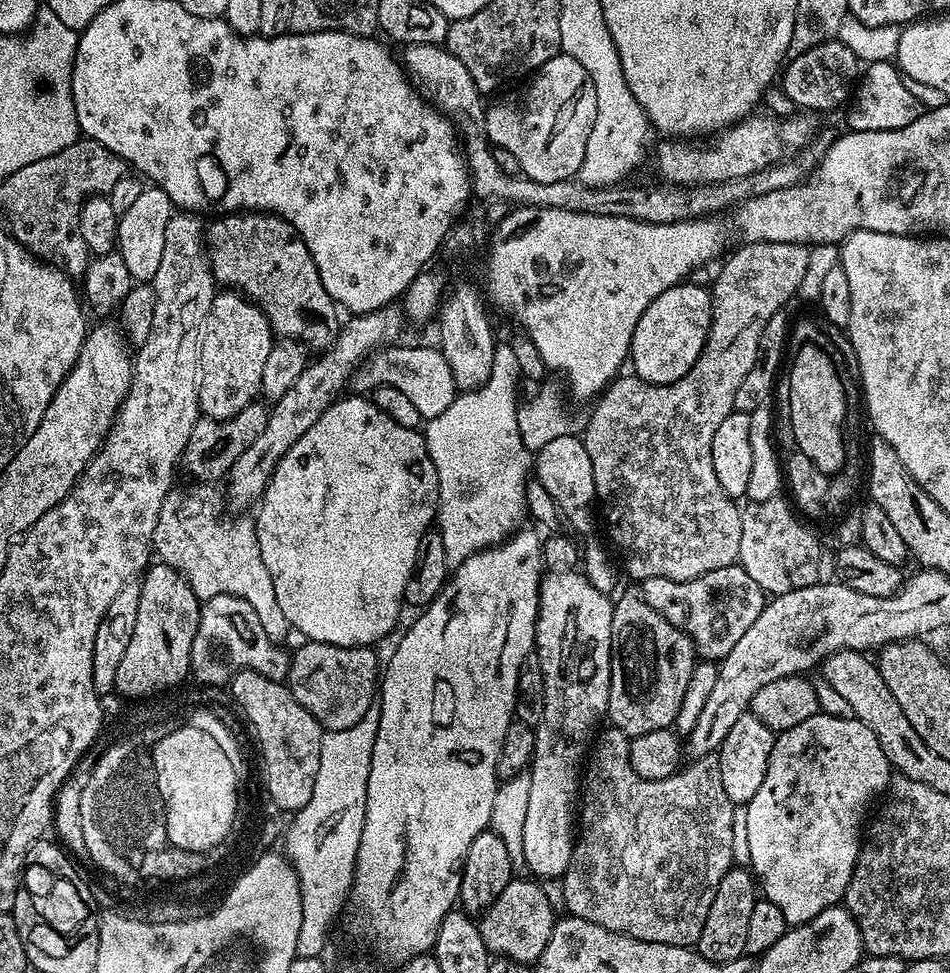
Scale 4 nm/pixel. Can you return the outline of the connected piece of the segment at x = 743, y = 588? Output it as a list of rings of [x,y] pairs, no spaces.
[[[739,563],[710,570],[710,574],[687,581],[686,588],[688,593],[684,601],[670,612],[671,622],[684,629],[696,647],[697,657],[708,662],[719,662],[726,654],[730,654],[730,650],[734,650],[742,634],[754,626],[766,603],[762,586],[758,586],[758,582],[754,582],[754,578],[750,578],[750,574],[746,574]]]

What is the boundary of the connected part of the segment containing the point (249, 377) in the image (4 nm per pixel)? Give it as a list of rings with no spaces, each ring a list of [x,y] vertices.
[[[217,291],[210,306],[210,318],[206,318],[206,330],[202,338],[202,366],[200,367],[200,411],[209,420],[225,420],[238,410],[253,403],[260,396],[262,369],[274,343],[274,333],[266,314],[239,292]]]

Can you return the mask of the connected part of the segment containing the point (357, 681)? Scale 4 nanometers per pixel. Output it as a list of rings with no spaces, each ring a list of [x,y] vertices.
[[[309,640],[301,643],[301,645],[296,653],[294,651],[291,653],[288,661],[286,683],[294,694],[294,698],[298,698],[298,702],[302,706],[306,706],[306,710],[310,710],[310,714],[314,714],[314,718],[320,723],[320,727],[327,731],[346,730],[350,726],[362,722],[365,714],[373,711],[374,701],[378,696],[378,681],[382,676],[382,660],[376,657],[377,649],[372,646],[363,648],[334,646],[317,640]]]

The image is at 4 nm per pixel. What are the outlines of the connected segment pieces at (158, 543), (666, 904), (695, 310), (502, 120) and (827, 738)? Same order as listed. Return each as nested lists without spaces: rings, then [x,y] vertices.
[[[196,482],[191,486],[173,487],[162,502],[158,526],[154,526],[153,553],[159,563],[168,564],[183,574],[201,602],[215,596],[237,596],[250,602],[254,614],[258,614],[258,622],[262,622],[262,630],[266,630],[266,638],[284,642],[290,625],[286,614],[282,614],[282,606],[278,606],[270,570],[262,562],[255,523],[244,514],[237,515],[240,516],[237,520],[224,516],[226,496],[221,489],[220,492],[216,489],[219,487],[215,483]]]
[[[611,726],[605,727],[595,737],[582,772],[582,799],[578,804],[578,835],[572,845],[572,857],[562,877],[564,890],[563,907],[571,915],[586,918],[598,926],[606,926],[611,932],[621,932],[630,938],[638,938],[642,942],[662,942],[687,948],[694,946],[702,934],[702,926],[706,926],[706,914],[710,914],[710,902],[714,902],[714,894],[718,894],[718,882],[733,867],[734,857],[734,805],[726,798],[726,789],[722,787],[722,766],[719,755],[704,756],[701,760],[691,761],[680,771],[664,780],[653,780],[647,785],[648,796],[644,796],[645,781],[634,770],[630,755],[630,738],[622,730]]]
[[[681,282],[670,290],[662,290],[644,313],[638,318],[638,326],[634,326],[632,347],[630,349],[630,368],[641,380],[651,384],[673,384],[678,382],[698,362],[698,354],[702,354],[702,346],[708,337],[712,325],[712,294],[705,285]]]
[[[561,54],[547,60],[520,86],[517,92],[502,97],[497,104],[487,105],[484,129],[488,131],[489,141],[496,148],[514,154],[521,173],[534,182],[573,179],[582,166],[586,138],[590,138],[598,106],[594,82],[586,66],[578,58]]]
[[[817,714],[806,718],[806,722],[798,722],[798,726],[777,735],[774,750],[770,754],[770,766],[766,766],[766,778],[762,778],[762,787],[758,789],[758,794],[754,794],[754,798],[750,798],[750,802],[744,808],[744,813],[746,814],[746,842],[750,842],[748,864],[758,881],[758,888],[763,899],[769,900],[778,906],[779,910],[782,910],[782,917],[788,926],[810,922],[818,914],[822,914],[822,910],[835,908],[843,901],[860,853],[862,829],[865,827],[866,817],[873,807],[872,799],[876,795],[879,797],[887,789],[889,783],[890,762],[886,758],[882,746],[878,746],[878,738],[874,738],[874,730],[867,728],[861,720],[855,718],[843,720],[837,716]]]

